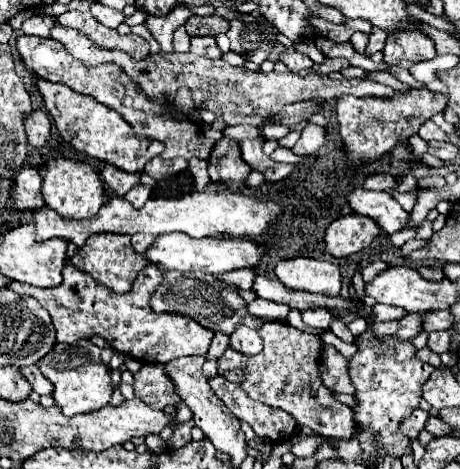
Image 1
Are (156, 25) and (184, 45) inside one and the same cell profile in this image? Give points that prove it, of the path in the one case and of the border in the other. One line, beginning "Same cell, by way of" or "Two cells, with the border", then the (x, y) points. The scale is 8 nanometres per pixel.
Two cells, with the border (175, 52), (173, 46), (174, 33), (176, 32), (176, 29), (178, 29), (178, 27), (185, 25)

